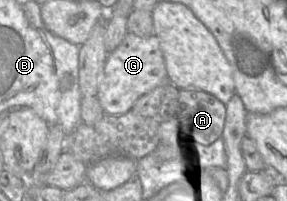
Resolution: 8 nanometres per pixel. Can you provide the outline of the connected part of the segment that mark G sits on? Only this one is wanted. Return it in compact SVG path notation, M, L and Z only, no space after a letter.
M128 32L122 43L107 55L96 97L105 114L123 115L132 109L139 97L168 82L165 60L157 36L139 37Z

